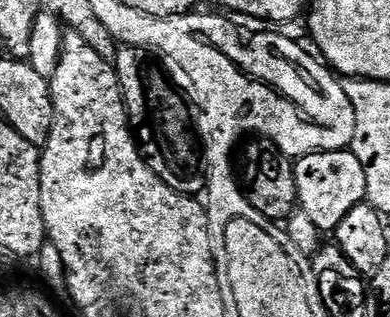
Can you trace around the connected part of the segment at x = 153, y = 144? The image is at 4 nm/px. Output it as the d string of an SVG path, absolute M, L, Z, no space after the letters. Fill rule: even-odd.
M123 46L118 51L113 56L115 73L123 91L127 118L144 160L159 175L161 182L181 194L198 197L207 187L207 169L203 163L197 116L188 93L171 81L170 74L162 68L160 57L151 49Z

